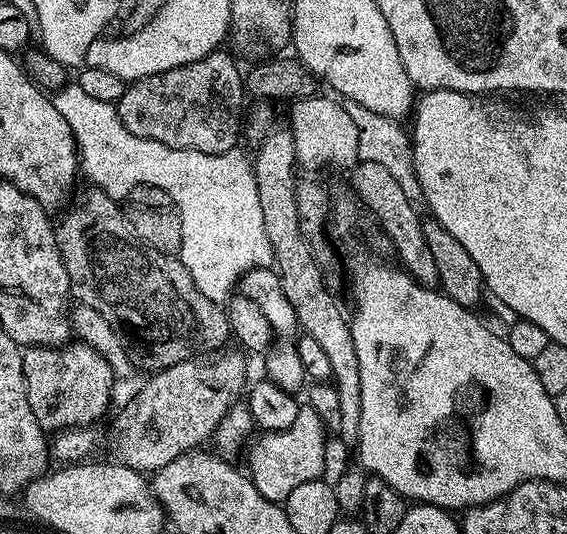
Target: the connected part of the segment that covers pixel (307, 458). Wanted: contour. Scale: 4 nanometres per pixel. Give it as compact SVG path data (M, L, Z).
M307 403L302 404L299 415L295 415L295 423L291 423L291 427L254 436L247 449L247 476L253 481L259 495L263 495L263 499L268 501L284 503L287 495L291 495L291 491L295 491L299 483L318 480L325 469L325 436L327 430L323 419L319 419L319 415L315 415L315 411Z

